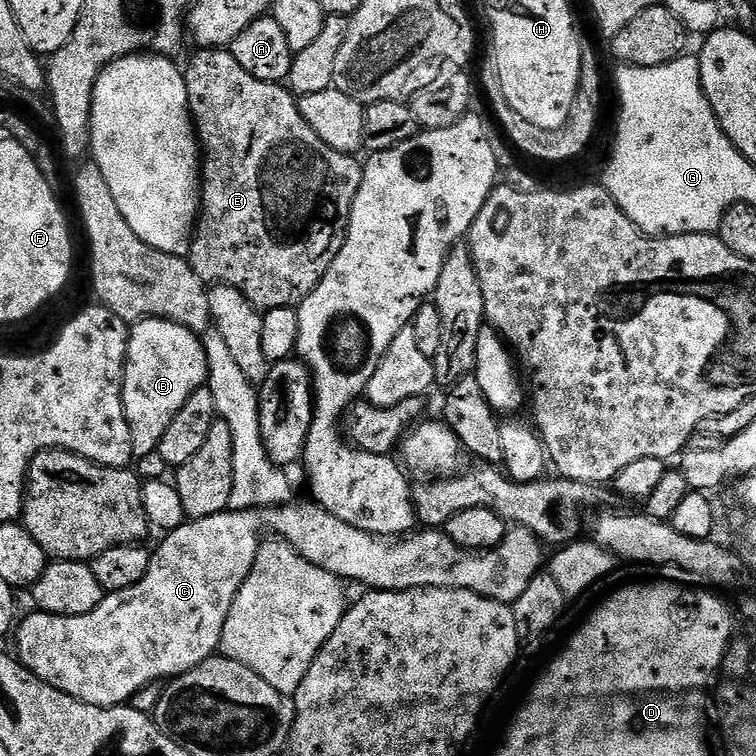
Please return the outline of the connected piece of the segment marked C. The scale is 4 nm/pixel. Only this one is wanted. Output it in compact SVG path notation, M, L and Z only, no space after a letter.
M252 510L232 511L210 514L201 520L189 519L171 529L165 535L168 537L157 546L156 552L154 548L151 553L144 576L128 588L107 593L86 614L59 616L36 610L33 616L26 617L24 621L21 619L14 632L14 652L20 663L25 664L40 680L61 688L75 700L115 708L127 705L128 698L146 684L156 679L163 681L181 676L186 670L207 660L220 646L226 597L251 567L261 539L260 520Z

